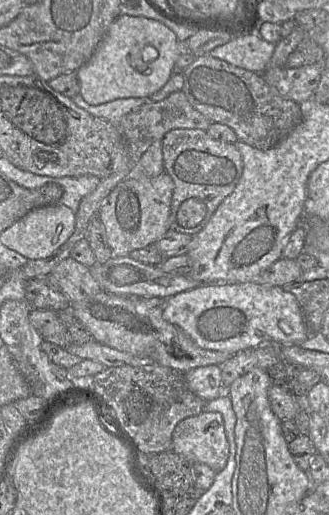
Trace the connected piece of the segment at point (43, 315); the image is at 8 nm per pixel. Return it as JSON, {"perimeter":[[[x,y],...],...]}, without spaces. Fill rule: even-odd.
{"perimeter":[[[32,309],[29,314],[31,324],[40,333],[43,340],[67,348],[72,344],[70,334],[60,319],[58,312],[44,309]]]}

